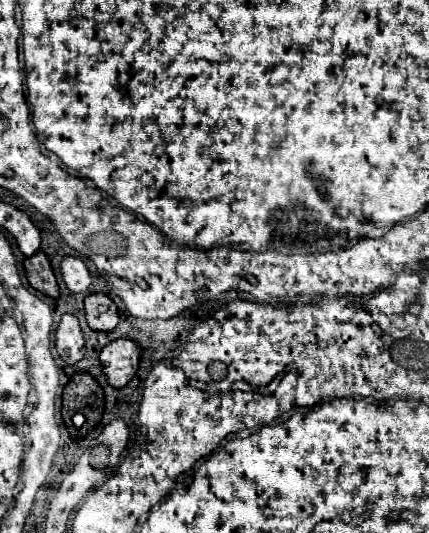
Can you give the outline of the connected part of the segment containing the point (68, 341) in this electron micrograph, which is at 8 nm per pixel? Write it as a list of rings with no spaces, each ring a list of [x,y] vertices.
[[[73,314],[61,316],[61,322],[55,332],[55,348],[69,366],[77,364],[85,356],[85,340],[79,322]]]

